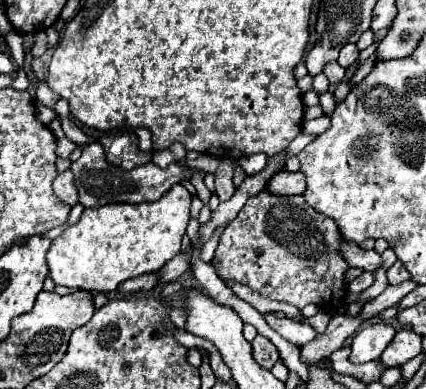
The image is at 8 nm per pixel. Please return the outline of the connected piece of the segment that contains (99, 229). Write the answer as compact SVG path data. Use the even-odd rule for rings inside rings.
M178 183L176 187L170 187L170 191L166 191L154 203L110 203L100 209L84 209L80 221L54 239L46 257L50 271L48 275L56 285L80 287L86 291L114 291L116 285L126 279L158 271L182 247L182 237L190 221L190 199L192 195Z

